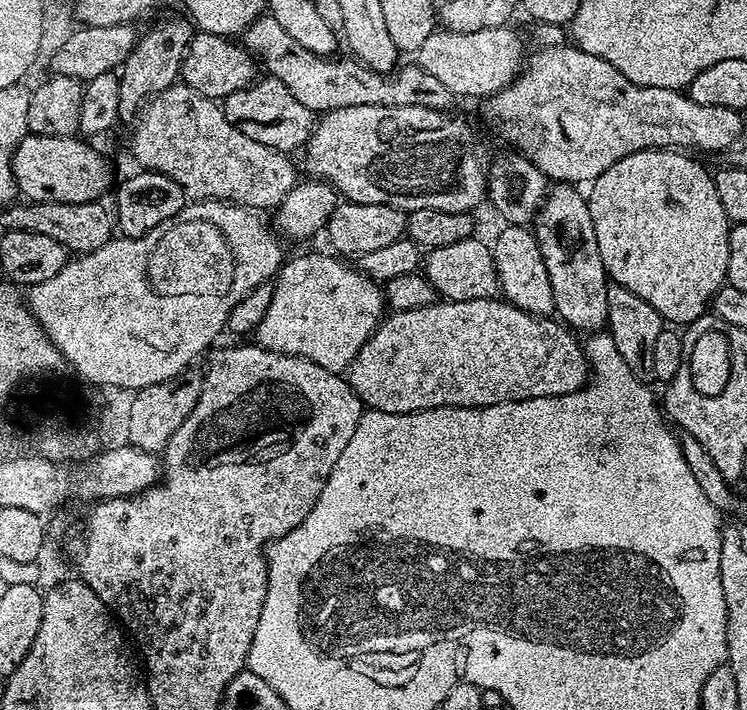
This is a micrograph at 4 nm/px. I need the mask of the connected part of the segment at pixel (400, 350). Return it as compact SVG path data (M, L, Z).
M496 298L491 302L441 299L430 306L422 306L418 310L392 312L387 318L381 319L380 324L362 346L362 350L358 350L358 354L352 360L352 365L349 366L346 373L346 379L356 397L364 404L365 409L386 414L410 414L431 408L485 408L495 404L505 404L511 400L561 396L580 391L590 379L588 357L584 355L581 341L579 339L576 341L575 338L577 339L559 319L537 316L536 313L522 310L503 298Z

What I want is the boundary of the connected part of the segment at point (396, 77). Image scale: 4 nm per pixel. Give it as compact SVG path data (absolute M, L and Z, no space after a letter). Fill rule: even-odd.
M267 14L257 16L256 21L244 29L242 43L267 75L282 81L286 90L290 90L290 94L294 94L294 98L298 98L298 102L314 114L371 104L426 106L428 109L449 111L456 102L455 95L446 85L415 63L409 62L391 73L382 73L370 70L355 58L336 60L332 56L319 56L306 50L306 46L300 45L295 38L290 38L286 29Z

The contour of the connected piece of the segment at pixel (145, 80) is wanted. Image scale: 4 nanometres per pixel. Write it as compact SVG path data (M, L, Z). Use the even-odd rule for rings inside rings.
M179 15L168 16L156 23L145 35L143 33L121 65L118 74L121 121L131 121L137 109L148 99L177 83L185 50L194 35L192 22L185 15Z

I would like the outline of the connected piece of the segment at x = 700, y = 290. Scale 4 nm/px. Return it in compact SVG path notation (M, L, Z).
M647 148L645 152L635 152L610 166L610 170L603 172L598 179L591 181L587 189L586 199L590 218L594 222L594 238L598 238L598 254L602 254L604 268L608 271L608 279L611 283L630 290L630 294L638 294L642 302L650 302L654 310L658 310L661 321L670 323L672 326L687 326L693 324L699 316L709 311L712 298L716 292L725 287L728 275L726 274L726 258L730 258L728 246L728 230L730 222L726 218L726 210L722 210L722 202L718 202L718 190L714 190L712 181L713 173L707 172L696 160L691 160L691 155L680 150L669 150L667 148Z

